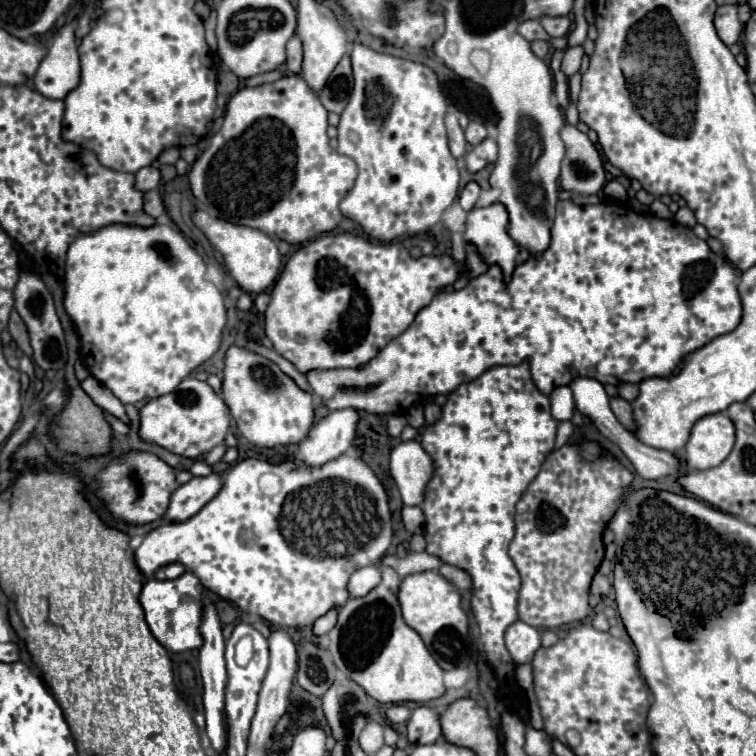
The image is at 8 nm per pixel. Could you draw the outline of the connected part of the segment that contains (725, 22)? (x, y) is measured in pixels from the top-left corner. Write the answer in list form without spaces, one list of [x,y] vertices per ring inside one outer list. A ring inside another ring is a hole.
[[[720,5],[714,15],[714,25],[716,25],[718,37],[726,45],[734,45],[742,33],[742,23],[738,19],[736,5]]]

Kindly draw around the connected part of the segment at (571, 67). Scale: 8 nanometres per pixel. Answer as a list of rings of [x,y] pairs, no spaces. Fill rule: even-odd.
[[[578,45],[578,47],[570,47],[566,53],[564,53],[564,59],[562,59],[562,71],[572,77],[578,69],[580,69],[580,61],[584,57],[584,47]]]

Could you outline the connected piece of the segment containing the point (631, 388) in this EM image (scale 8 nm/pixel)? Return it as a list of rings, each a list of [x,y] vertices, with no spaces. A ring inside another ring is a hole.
[[[622,383],[618,387],[618,393],[620,393],[620,397],[624,397],[626,401],[632,403],[638,397],[638,385],[636,383]]]

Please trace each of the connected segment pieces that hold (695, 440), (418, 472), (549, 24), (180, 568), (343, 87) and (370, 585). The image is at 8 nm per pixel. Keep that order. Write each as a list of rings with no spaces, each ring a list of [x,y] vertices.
[[[726,413],[702,417],[686,443],[686,461],[690,469],[712,469],[720,465],[732,451],[736,439],[734,423]]]
[[[402,441],[390,453],[390,473],[404,505],[420,505],[434,473],[434,461],[420,441]]]
[[[542,17],[542,27],[550,37],[564,37],[570,31],[570,19],[568,17]]]
[[[170,563],[170,565],[164,565],[164,567],[160,567],[160,569],[156,571],[156,579],[176,579],[176,577],[180,577],[184,571],[186,571],[184,565],[180,565],[180,563]]]
[[[344,55],[342,61],[336,65],[336,69],[332,71],[328,83],[324,85],[324,89],[318,93],[320,103],[332,111],[332,113],[342,113],[344,107],[348,105],[350,93],[352,93],[352,67],[350,67],[350,57]]]
[[[370,565],[356,569],[348,581],[348,593],[350,597],[364,597],[368,591],[372,591],[380,583],[380,569]]]

